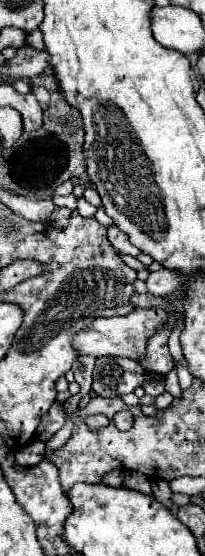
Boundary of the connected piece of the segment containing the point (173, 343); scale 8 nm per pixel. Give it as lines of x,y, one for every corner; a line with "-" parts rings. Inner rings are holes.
182,318
179,321
178,326
172,329
172,332
168,340
168,348
173,359
177,360
186,369
189,369
188,362
186,361
182,353
182,347
179,340
183,328
184,328
184,319

